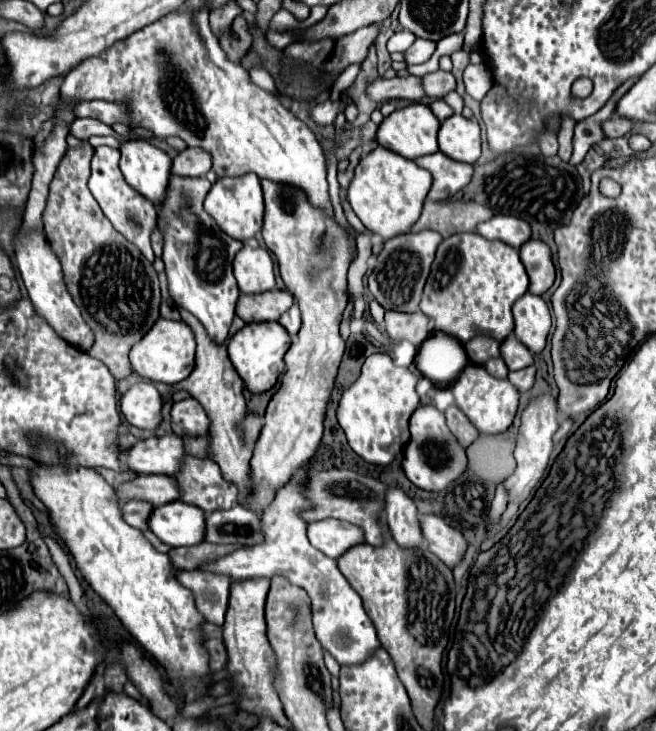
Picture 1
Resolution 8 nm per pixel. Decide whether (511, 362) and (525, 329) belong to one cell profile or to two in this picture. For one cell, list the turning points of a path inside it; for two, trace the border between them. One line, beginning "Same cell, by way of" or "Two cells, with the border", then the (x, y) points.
Two cells, with the border (513, 333), (535, 355)

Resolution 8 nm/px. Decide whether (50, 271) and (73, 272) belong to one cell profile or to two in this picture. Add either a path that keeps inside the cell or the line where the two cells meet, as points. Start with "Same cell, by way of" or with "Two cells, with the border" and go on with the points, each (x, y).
Two cells, with the border (43, 232), (54, 254), (56, 254), (60, 261), (66, 288), (72, 295), (72, 300), (80, 309), (84, 322), (88, 325)

